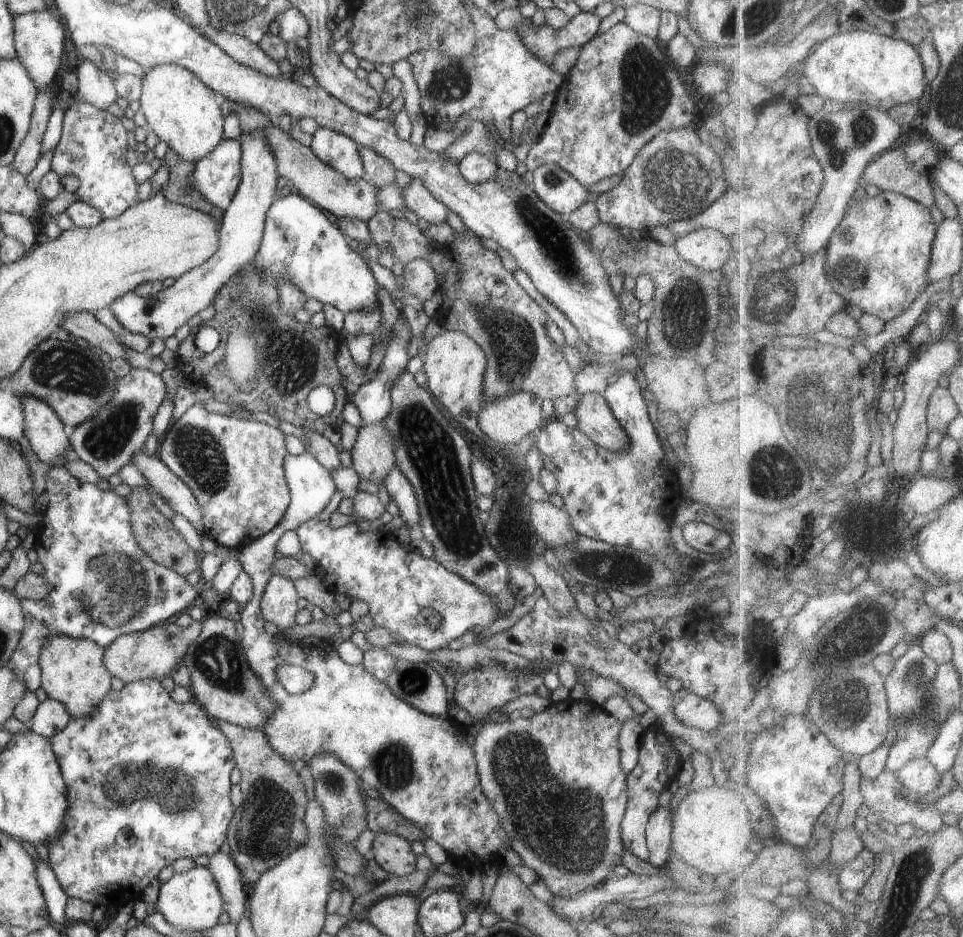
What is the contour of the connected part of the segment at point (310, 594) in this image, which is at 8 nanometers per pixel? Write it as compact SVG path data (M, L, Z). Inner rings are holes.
M312 574L309 577L294 581L296 590L302 598L306 598L309 606L318 606L324 614L336 620L341 613L334 593L326 586L324 579Z

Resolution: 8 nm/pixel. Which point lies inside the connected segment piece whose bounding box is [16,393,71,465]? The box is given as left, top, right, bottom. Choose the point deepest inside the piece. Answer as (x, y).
(45, 431)

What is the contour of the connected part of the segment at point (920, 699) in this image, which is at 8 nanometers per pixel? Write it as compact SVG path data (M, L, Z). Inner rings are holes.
M919 643L912 644L908 654L897 659L895 669L887 676L887 689L893 723L897 728L897 741L891 748L887 768L900 772L914 759L929 756L932 745L937 741L940 732L928 716L926 702L935 694L935 680L940 672L940 664L924 650Z

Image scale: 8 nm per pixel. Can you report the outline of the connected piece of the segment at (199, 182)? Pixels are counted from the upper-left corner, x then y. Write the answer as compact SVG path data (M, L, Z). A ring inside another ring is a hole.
M222 139L212 152L195 162L187 186L225 212L241 181L241 156L240 140Z

